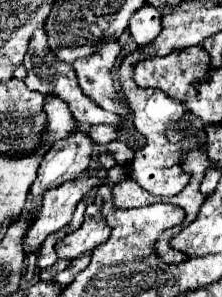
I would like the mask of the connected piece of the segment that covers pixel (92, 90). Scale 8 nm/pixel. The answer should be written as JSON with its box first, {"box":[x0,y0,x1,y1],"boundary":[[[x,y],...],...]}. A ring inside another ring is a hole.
{"box":[73,43,129,119],"boundary":[[[119,43],[101,45],[101,49],[97,49],[93,55],[89,55],[85,59],[77,59],[73,63],[73,69],[77,71],[81,89],[89,97],[93,97],[93,101],[97,101],[97,105],[101,105],[103,109],[113,111],[113,113],[121,115],[121,119],[125,119],[129,109],[123,101],[119,101],[119,95],[115,91],[115,83],[111,77],[111,69],[115,65],[119,51],[121,51]]]}

